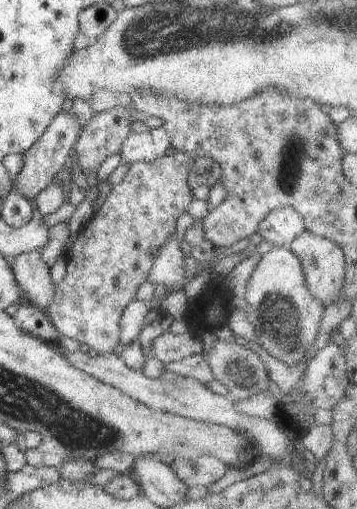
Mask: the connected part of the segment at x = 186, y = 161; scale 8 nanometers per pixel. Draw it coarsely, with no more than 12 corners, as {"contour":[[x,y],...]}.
{"contour":[[195,155],[132,163],[45,311],[114,353],[122,313],[190,208]]}

